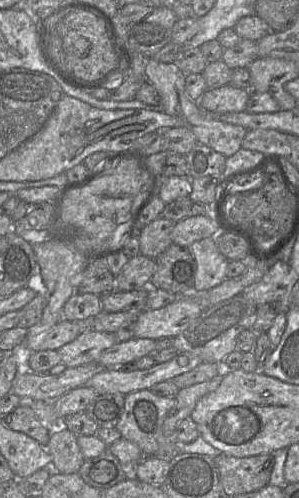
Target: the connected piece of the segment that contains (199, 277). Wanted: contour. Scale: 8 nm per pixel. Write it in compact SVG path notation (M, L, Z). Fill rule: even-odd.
M215 238L195 241L190 248L196 261L195 291L208 291L227 278L230 261L219 251Z

